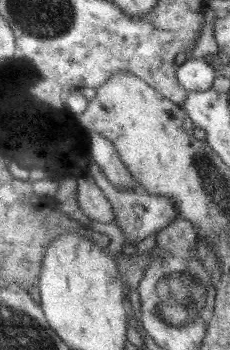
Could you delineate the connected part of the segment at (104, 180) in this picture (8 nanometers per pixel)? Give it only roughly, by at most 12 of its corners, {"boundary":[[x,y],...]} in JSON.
{"boundary":[[102,169],[90,175],[112,206],[123,235],[136,243],[177,218],[174,202],[118,191]]}

